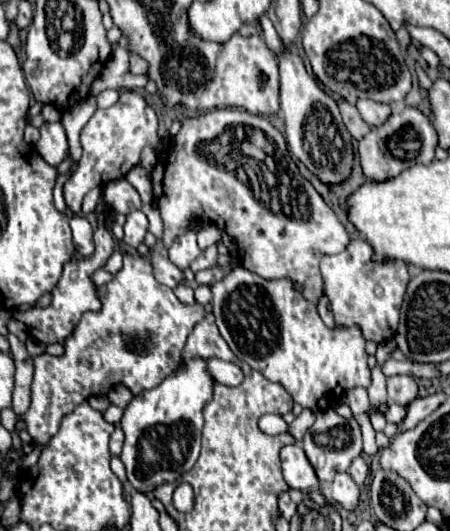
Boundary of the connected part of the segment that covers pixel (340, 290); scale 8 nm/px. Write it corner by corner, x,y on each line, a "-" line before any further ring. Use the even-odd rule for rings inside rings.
352,239
342,253
324,255
320,271
324,279
324,293
328,295
338,327
360,327
366,341
386,343
394,339
398,329
398,313
406,283
410,281
408,267
402,261
376,265
370,261
372,249
364,239

